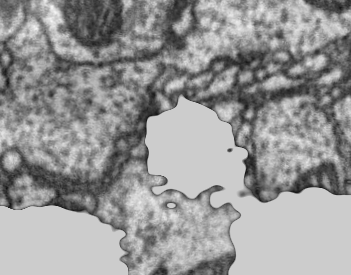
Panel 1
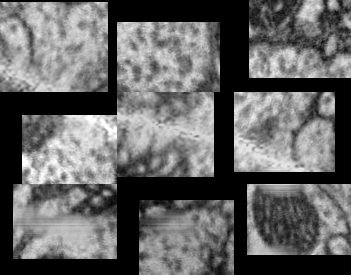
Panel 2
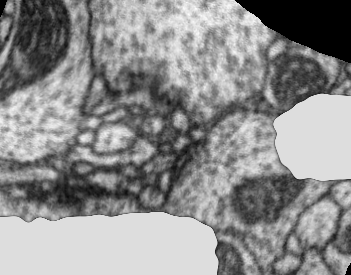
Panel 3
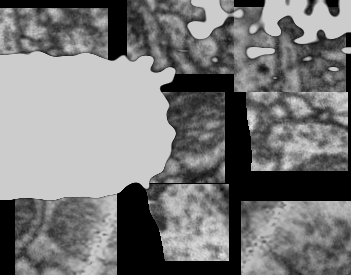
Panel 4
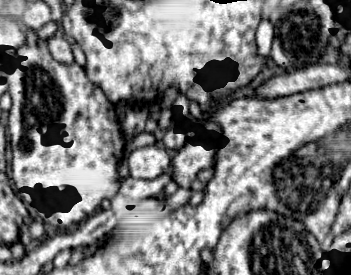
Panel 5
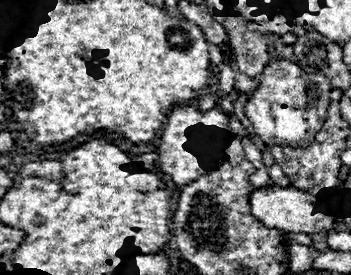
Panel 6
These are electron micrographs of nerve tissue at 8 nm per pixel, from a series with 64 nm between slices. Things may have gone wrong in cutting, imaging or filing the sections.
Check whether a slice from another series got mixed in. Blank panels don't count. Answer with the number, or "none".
6

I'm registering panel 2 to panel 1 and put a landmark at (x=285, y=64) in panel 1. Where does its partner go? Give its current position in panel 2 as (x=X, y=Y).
(x=85, y=203)

